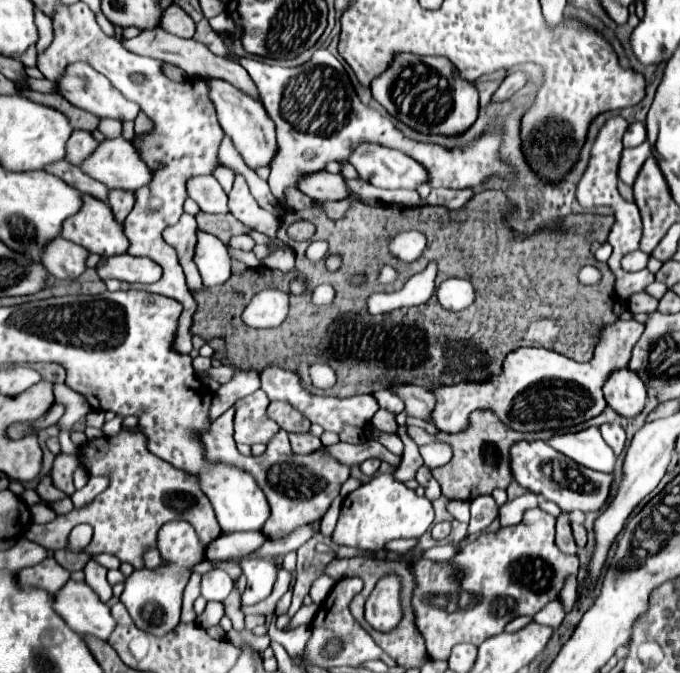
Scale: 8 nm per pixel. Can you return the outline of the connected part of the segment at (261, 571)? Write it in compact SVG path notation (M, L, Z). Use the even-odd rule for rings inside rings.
M248 557L248 559L242 559L240 567L248 579L248 587L242 593L242 603L244 605L256 605L272 593L280 565L274 559Z

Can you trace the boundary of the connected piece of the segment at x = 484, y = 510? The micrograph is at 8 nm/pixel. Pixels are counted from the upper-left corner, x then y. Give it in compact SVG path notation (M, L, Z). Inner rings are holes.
M491 495L479 496L470 501L468 534L480 533L499 516L499 506ZM484 525L484 527L480 527Z

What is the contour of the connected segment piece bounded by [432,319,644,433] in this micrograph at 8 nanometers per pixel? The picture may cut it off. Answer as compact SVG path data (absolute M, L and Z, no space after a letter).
M616 321L600 333L600 343L596 345L594 357L588 363L576 363L556 351L540 347L522 347L512 351L504 369L498 377L486 383L458 383L450 387L440 387L434 391L436 407L432 411L432 423L446 433L460 433L470 427L470 413L476 409L492 411L502 423L514 431L538 433L538 431L558 431L572 425L580 425L606 407L602 385L610 371L626 369L632 357L632 349L644 333L644 323L640 321Z

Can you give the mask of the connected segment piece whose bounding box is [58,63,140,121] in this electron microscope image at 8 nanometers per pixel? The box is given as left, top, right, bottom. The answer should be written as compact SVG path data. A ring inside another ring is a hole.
M74 63L66 67L66 73L62 77L62 81L58 81L58 91L64 99L68 99L74 107L80 107L100 119L118 119L118 121L134 121L140 107L132 101L128 101L120 91L116 91L112 87L112 83L98 73L96 69L92 69L88 63Z

